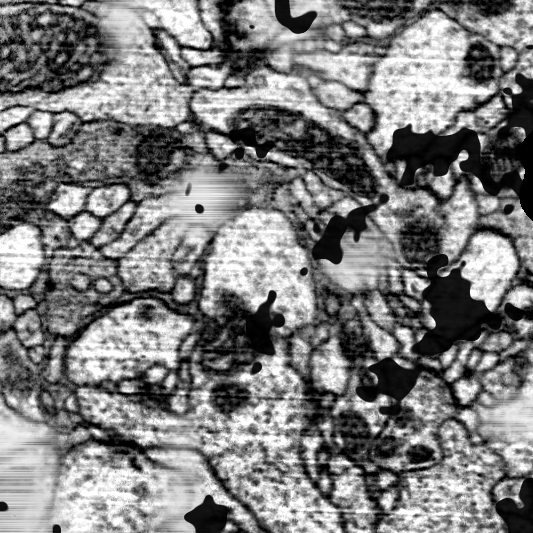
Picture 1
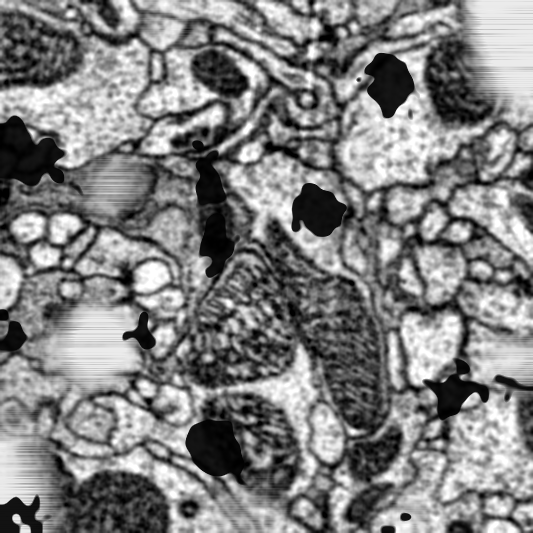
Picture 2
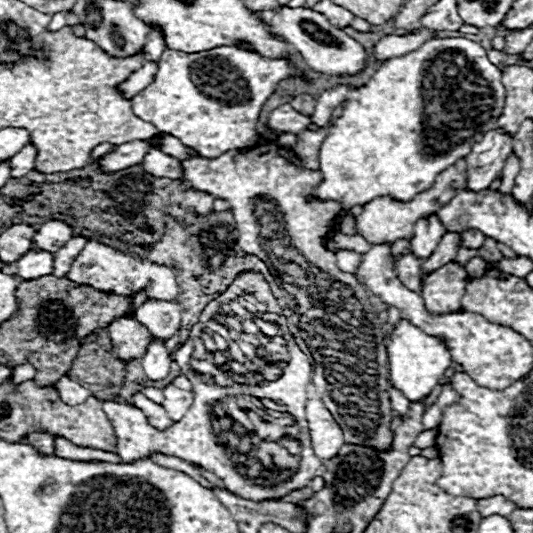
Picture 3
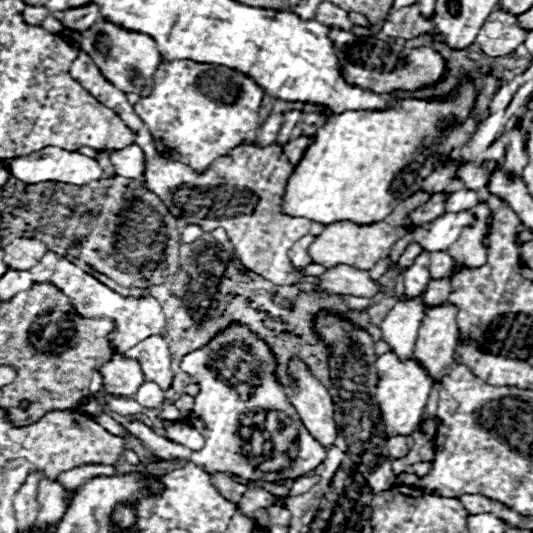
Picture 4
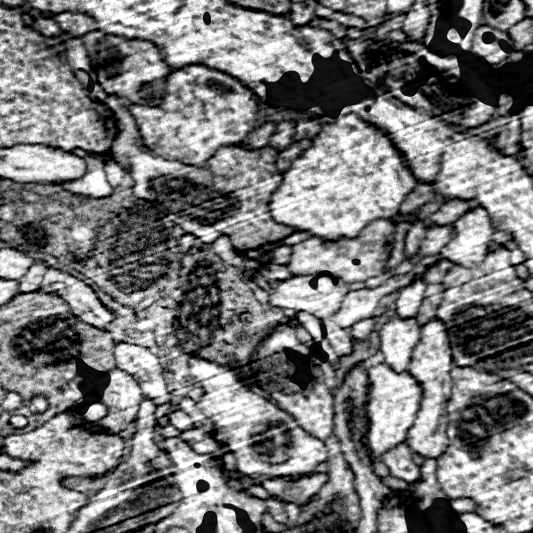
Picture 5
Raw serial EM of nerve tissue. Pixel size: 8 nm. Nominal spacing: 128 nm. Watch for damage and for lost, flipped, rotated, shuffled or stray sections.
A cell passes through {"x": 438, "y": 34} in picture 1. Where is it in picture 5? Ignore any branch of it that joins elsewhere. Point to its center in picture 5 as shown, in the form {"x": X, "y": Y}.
{"x": 351, "y": 175}

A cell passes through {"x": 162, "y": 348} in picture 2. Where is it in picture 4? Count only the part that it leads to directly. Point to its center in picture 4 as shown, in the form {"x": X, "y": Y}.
{"x": 150, "y": 396}

